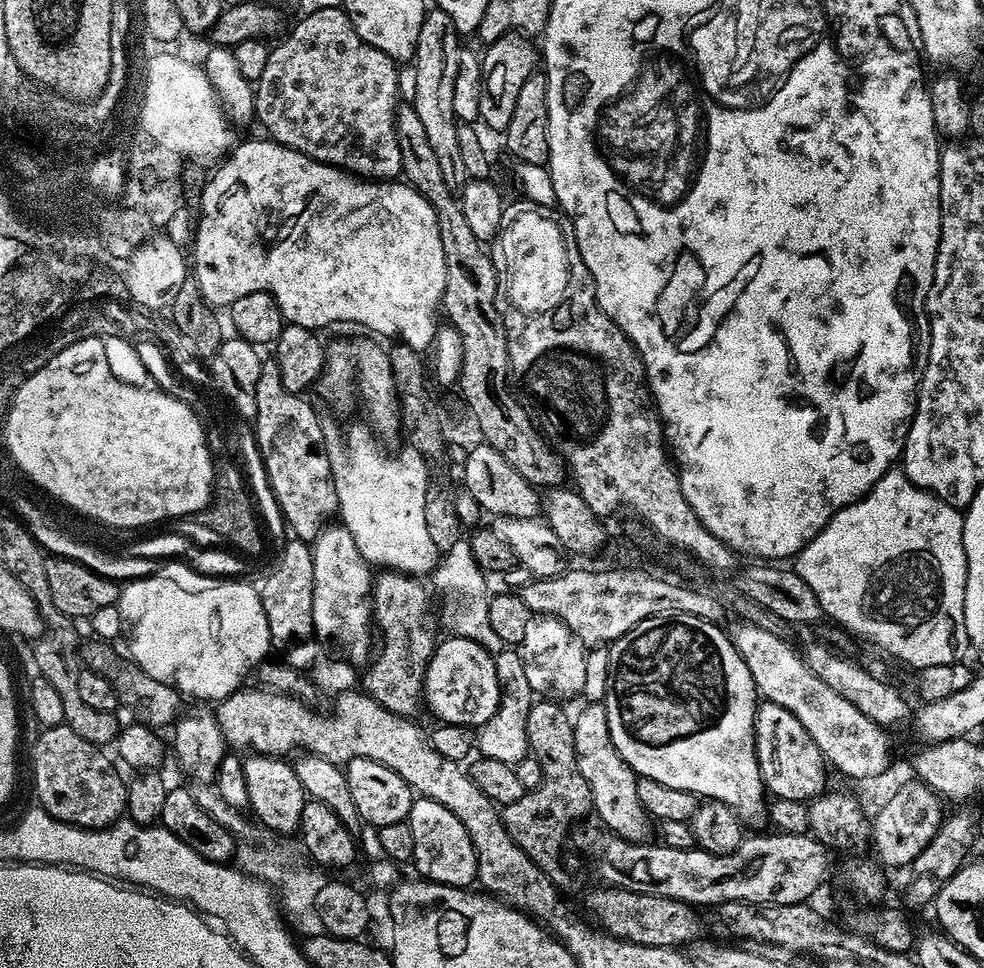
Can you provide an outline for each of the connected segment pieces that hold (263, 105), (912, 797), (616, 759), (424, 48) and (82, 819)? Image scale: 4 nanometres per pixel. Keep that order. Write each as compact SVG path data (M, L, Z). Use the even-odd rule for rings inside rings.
M343 10L310 13L308 15L301 15L299 19L300 21L293 26L292 33L290 33L290 28L287 35L279 41L281 44L269 51L266 58L266 70L262 70L262 74L254 81L254 91L256 94L255 119L258 121L258 124L260 120L261 126L268 131L265 133L275 140L277 144L285 144L288 148L298 150L302 154L306 154L323 164L333 164L336 168L349 174L367 176L369 179L380 182L395 181L404 171L402 166L402 150L398 150L398 134L396 133L396 113L398 111L397 61L390 59L386 54L382 54L382 50L370 46L363 40L358 34L358 30L354 30L347 12Z
M921 782L914 784L904 784L870 820L870 848L875 859L879 861L885 869L891 870L899 864L911 865L914 858L928 845L938 834L940 823L946 818L945 805L941 797L927 785ZM941 804L941 805L940 805Z
M588 702L572 720L574 730L574 750L578 758L578 770L590 786L592 806L595 815L600 815L599 823L609 832L621 836L623 840L644 842L653 835L654 824L642 802L638 800L638 779L632 767L620 757L610 738L610 726L603 703Z
M432 6L425 11L422 30L418 30L418 46L414 57L416 92L410 102L421 119L422 126L425 127L434 154L437 155L442 178L455 192L461 191L470 178L466 165L463 164L462 153L459 152L457 126L460 122L454 114L454 83L458 76L458 62L462 51L460 40L462 33L456 29L446 10Z
M66 723L43 729L41 736L32 744L32 780L36 783L39 807L49 812L56 820L73 824L79 828L107 828L125 815L128 806L128 785L125 777L116 773L114 765L108 761L107 751L86 742Z

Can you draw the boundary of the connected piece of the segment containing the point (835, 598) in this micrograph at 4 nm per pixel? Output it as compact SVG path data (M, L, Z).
M890 470L885 476L878 478L878 482L863 500L855 500L853 504L846 505L830 518L828 525L802 551L796 553L794 567L796 573L806 582L806 586L810 586L810 590L814 590L824 611L824 616L833 625L839 625L861 641L864 639L869 640L872 644L877 644L882 650L881 653L887 654L886 652L889 652L894 659L909 664L912 670L938 666L939 664L951 664L957 659L956 648L952 645L952 635L958 632L958 622L963 621L964 618L964 587L968 571L966 570L966 554L962 542L963 533L964 512L961 509L942 502L942 498L938 498L932 492L919 488L917 484L910 482L910 478L903 470Z

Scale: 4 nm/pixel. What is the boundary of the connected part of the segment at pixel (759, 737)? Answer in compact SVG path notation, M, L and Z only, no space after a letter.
M761 703L756 709L754 730L760 773L764 779L765 789L775 799L811 802L825 791L827 784L824 783L828 780L829 772L825 758L818 750L814 738L806 734L806 726L802 726L802 722L798 722L798 718L790 714L790 710L777 704Z

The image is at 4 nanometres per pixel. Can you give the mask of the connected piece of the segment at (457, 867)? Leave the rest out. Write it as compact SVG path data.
M417 795L410 806L407 821L410 834L414 834L414 854L411 867L417 868L419 875L425 880L433 880L435 884L445 884L451 888L471 889L477 883L476 871L478 858L474 850L474 842L470 842L470 834L466 834L466 826L442 806L442 802L434 802L430 798Z

